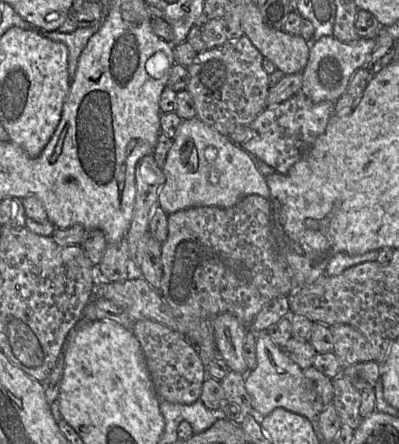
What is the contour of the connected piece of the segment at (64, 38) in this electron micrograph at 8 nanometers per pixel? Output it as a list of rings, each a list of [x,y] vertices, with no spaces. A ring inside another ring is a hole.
[[[94,25],[88,28],[78,28],[72,33],[61,33],[59,31],[40,31],[45,37],[61,42],[68,48],[68,74],[70,84],[72,82],[73,73],[76,73],[78,66],[79,57],[86,47],[89,39],[93,36],[100,28],[100,25]]]

